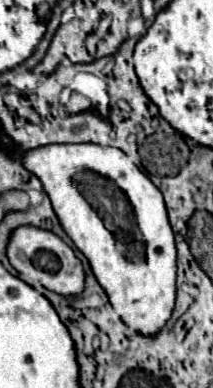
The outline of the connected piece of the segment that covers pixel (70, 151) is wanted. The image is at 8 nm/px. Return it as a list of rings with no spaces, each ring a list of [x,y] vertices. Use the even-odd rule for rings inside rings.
[[[75,143],[75,145],[45,145],[23,155],[23,165],[41,179],[53,209],[73,239],[75,247],[89,259],[91,269],[105,289],[113,309],[119,317],[135,331],[143,335],[155,335],[171,317],[175,305],[175,239],[169,225],[167,209],[161,191],[145,177],[137,165],[129,161],[129,157],[115,147],[103,147],[95,143]],[[93,171],[117,183],[117,187],[127,195],[133,211],[135,211],[135,227],[137,239],[143,241],[145,257],[129,261],[129,247],[119,241],[119,237],[109,231],[91,203],[79,189],[77,175]]]

